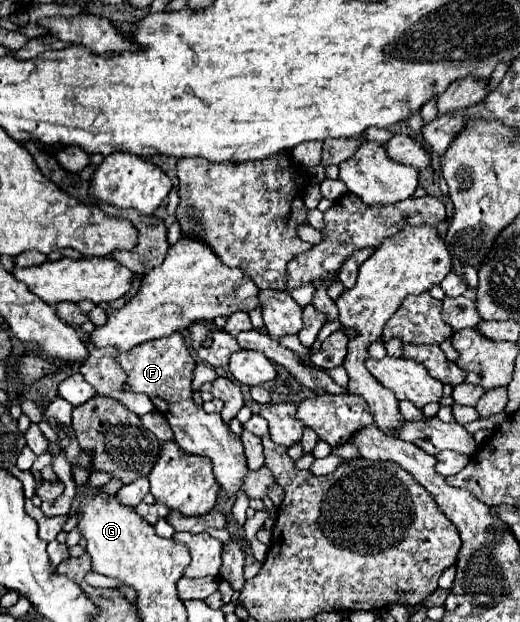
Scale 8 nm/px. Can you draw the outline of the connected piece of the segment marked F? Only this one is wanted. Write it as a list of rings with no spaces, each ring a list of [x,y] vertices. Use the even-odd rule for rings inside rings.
[[[175,332],[167,338],[149,340],[147,344],[139,344],[139,348],[119,354],[117,362],[125,370],[127,384],[131,386],[131,390],[147,394],[151,398],[155,410],[163,412],[163,416],[169,420],[179,448],[189,454],[207,456],[213,462],[215,480],[219,482],[219,486],[227,498],[231,498],[243,490],[243,492],[247,492],[249,498],[263,498],[265,494],[269,494],[275,506],[281,504],[283,490],[275,484],[271,472],[267,472],[265,466],[257,472],[251,472],[247,468],[247,458],[243,452],[241,438],[237,438],[229,430],[229,426],[223,424],[219,414],[207,414],[207,412],[203,412],[201,406],[197,406],[193,402],[191,380],[193,380],[195,360],[191,358],[189,348],[185,346],[185,340],[179,332]]]

